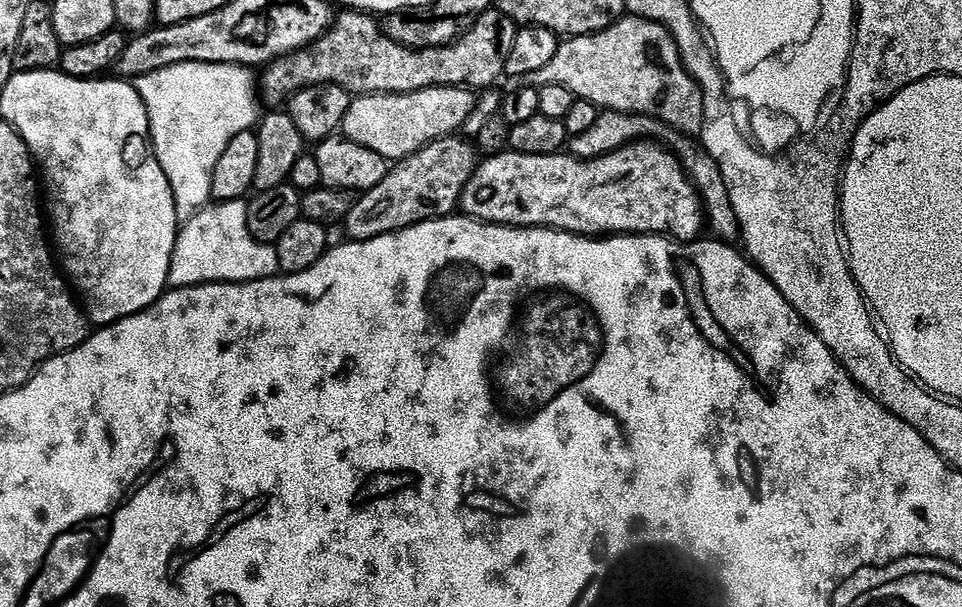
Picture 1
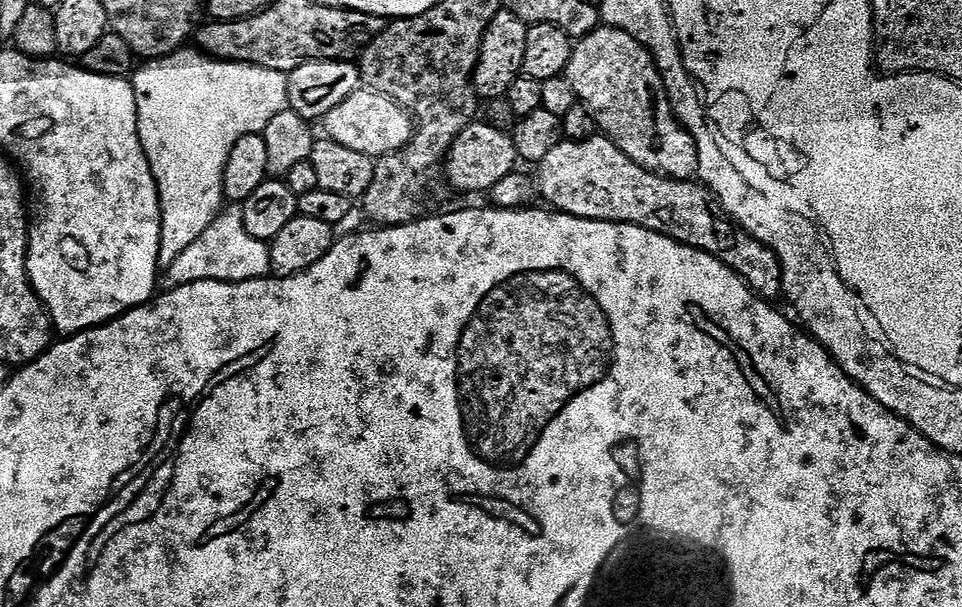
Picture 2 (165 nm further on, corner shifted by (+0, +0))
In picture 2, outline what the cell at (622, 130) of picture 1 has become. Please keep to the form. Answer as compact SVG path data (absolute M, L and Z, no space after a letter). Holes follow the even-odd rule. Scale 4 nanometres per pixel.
M603 134L591 136L588 140L564 140L558 146L554 146L554 150L546 154L546 158L540 160L535 172L534 184L538 189L538 196L540 192L541 198L545 200L543 203L555 211L587 220L633 224L657 232L674 242L697 248L718 258L718 262L738 273L761 300L776 302L776 299L781 299L780 263L776 256L766 245L755 240L749 232L725 216L724 207L716 201L715 194L705 188L703 183L695 179L669 180L667 176L657 176L655 172L647 172L645 168L634 167L632 160L626 154L622 154L622 150L618 150L615 142Z

